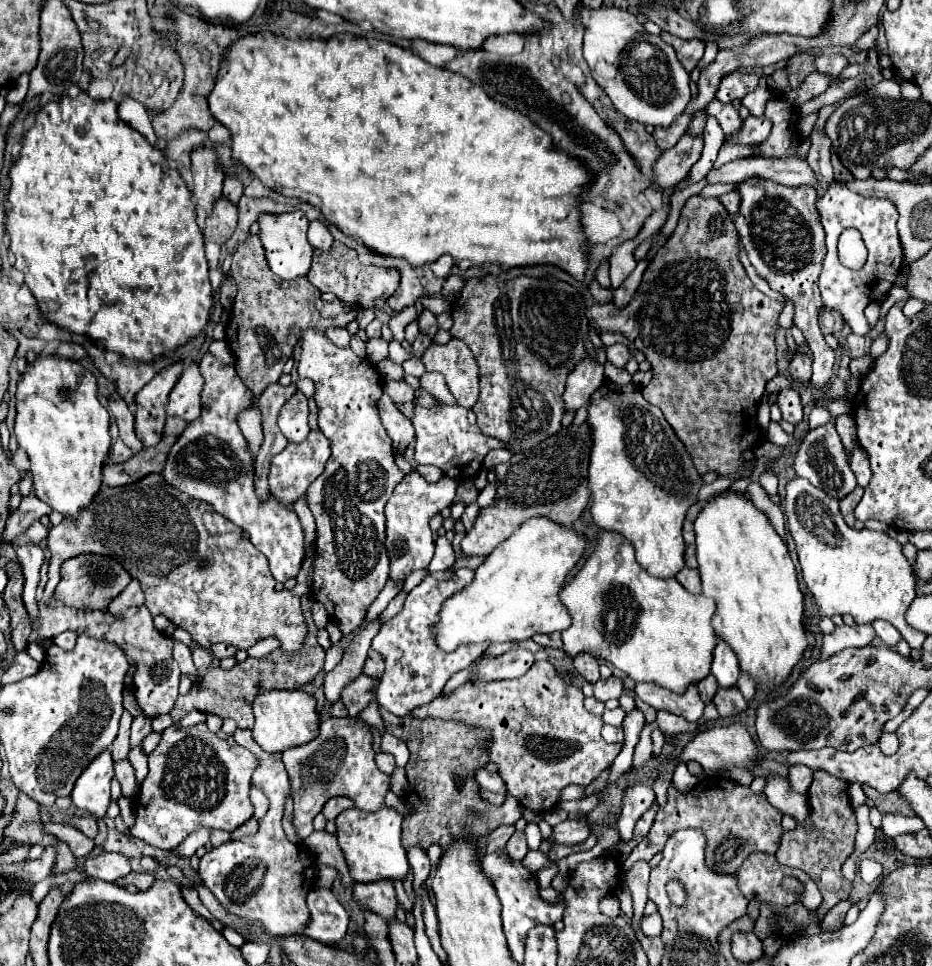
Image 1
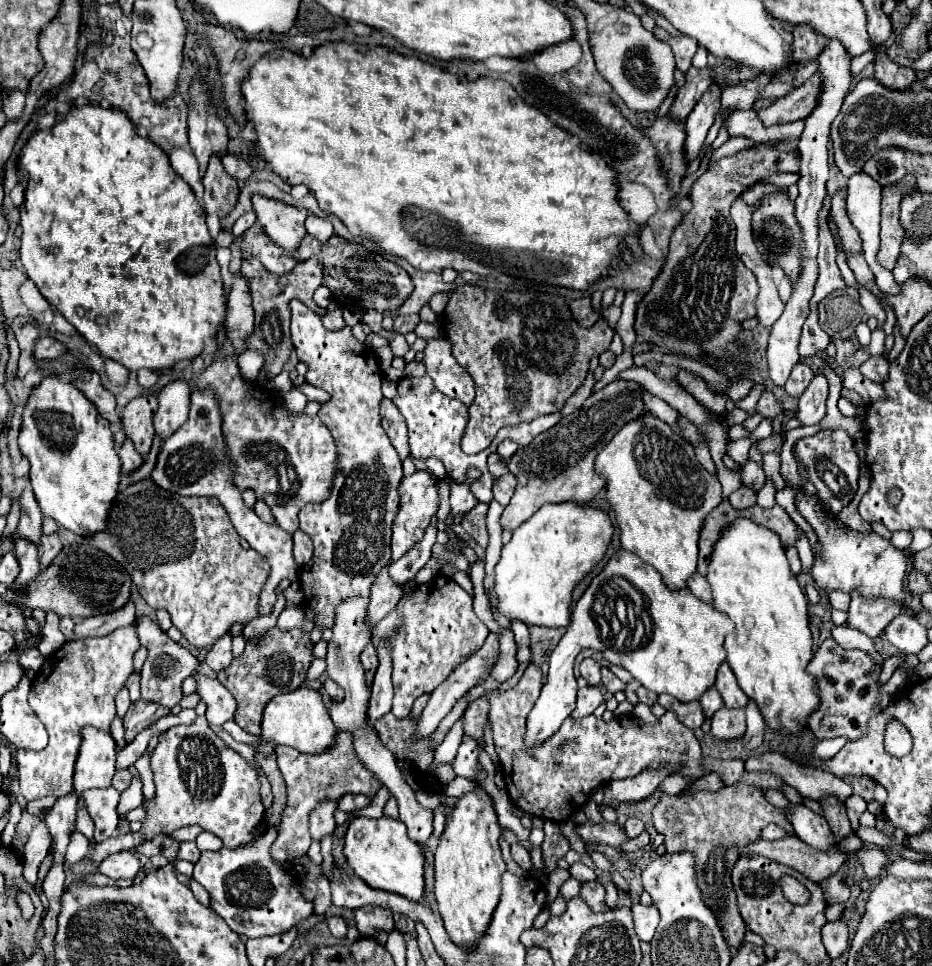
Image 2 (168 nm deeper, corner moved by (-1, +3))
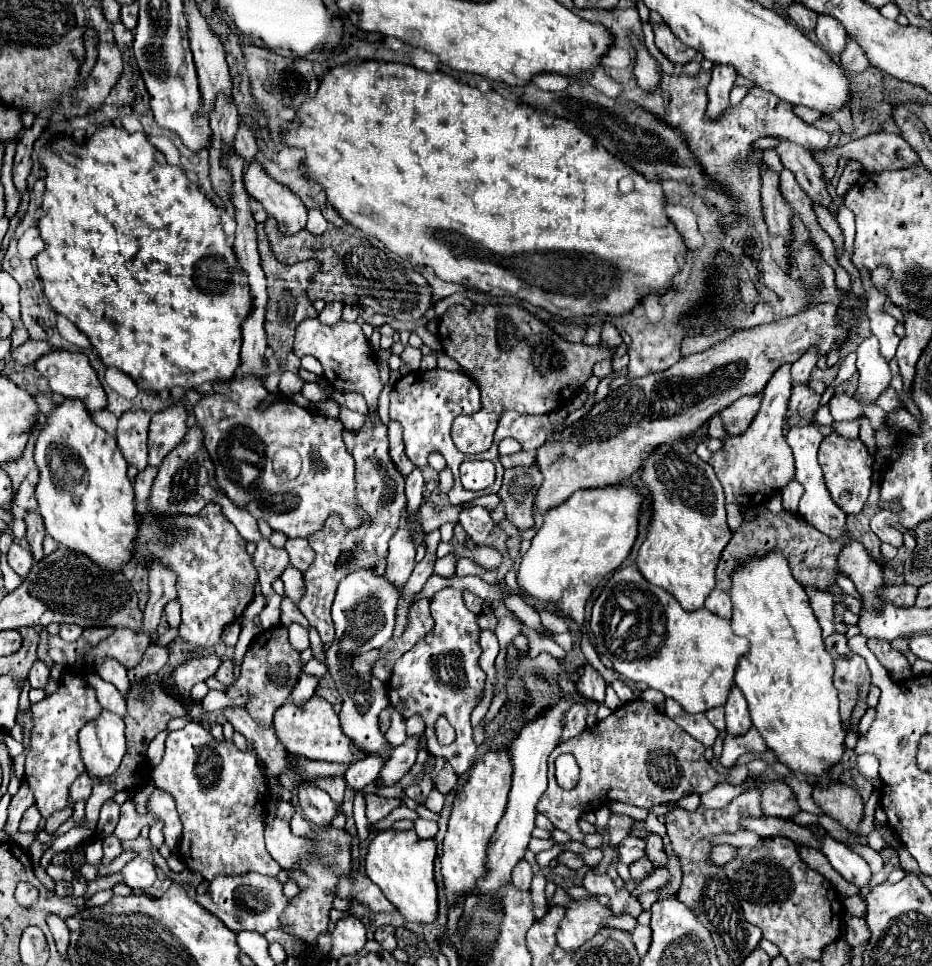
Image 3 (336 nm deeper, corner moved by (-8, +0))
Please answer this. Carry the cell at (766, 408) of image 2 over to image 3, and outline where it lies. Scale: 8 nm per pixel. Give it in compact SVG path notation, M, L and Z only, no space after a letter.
M763 395L741 397L721 411L721 419L723 419L723 423L731 435L741 435L751 425L753 417L759 413L761 397Z

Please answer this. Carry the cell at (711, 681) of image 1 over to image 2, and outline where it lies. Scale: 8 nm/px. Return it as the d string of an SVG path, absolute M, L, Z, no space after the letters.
M710 688L710 690L702 696L700 704L702 704L702 710L704 710L704 716L706 716L706 718L712 718L714 712L718 712L720 706L724 706L716 688Z

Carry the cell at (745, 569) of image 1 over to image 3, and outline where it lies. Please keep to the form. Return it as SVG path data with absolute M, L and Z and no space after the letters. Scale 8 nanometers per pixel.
M779 549L769 551L767 555L761 555L761 557L753 555L747 563L741 563L731 577L729 595L733 601L731 627L737 635L745 635L749 639L749 651L739 659L737 671L735 671L735 685L743 693L733 685L729 691L729 699L725 703L727 733L733 733L733 735L747 733L747 729L752 726L751 719L753 719L753 725L763 735L767 747L775 751L781 763L789 765L795 771L797 779L801 781L817 779L819 785L825 787L829 781L825 777L825 771L831 765L839 763L843 755L845 731L841 729L841 721L839 721L837 689L831 681L833 661L829 653L825 651L825 645L821 639L821 627L813 615L813 609L809 607L809 597L803 585L795 581L795 577L791 575L787 557Z

